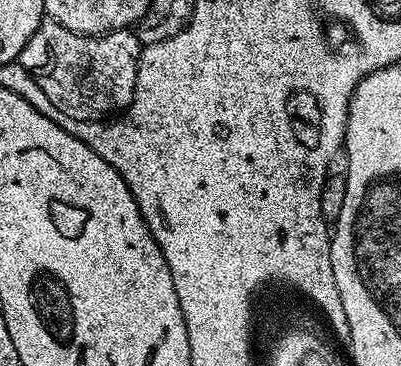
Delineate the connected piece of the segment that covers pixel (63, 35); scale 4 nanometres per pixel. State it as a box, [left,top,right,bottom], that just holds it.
[20,19,143,120]

